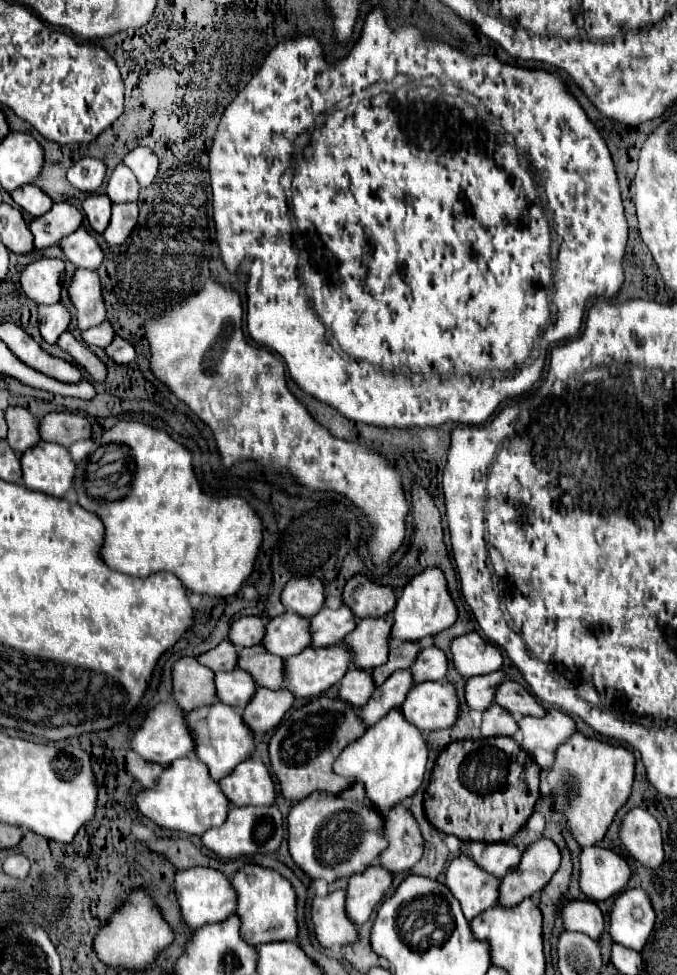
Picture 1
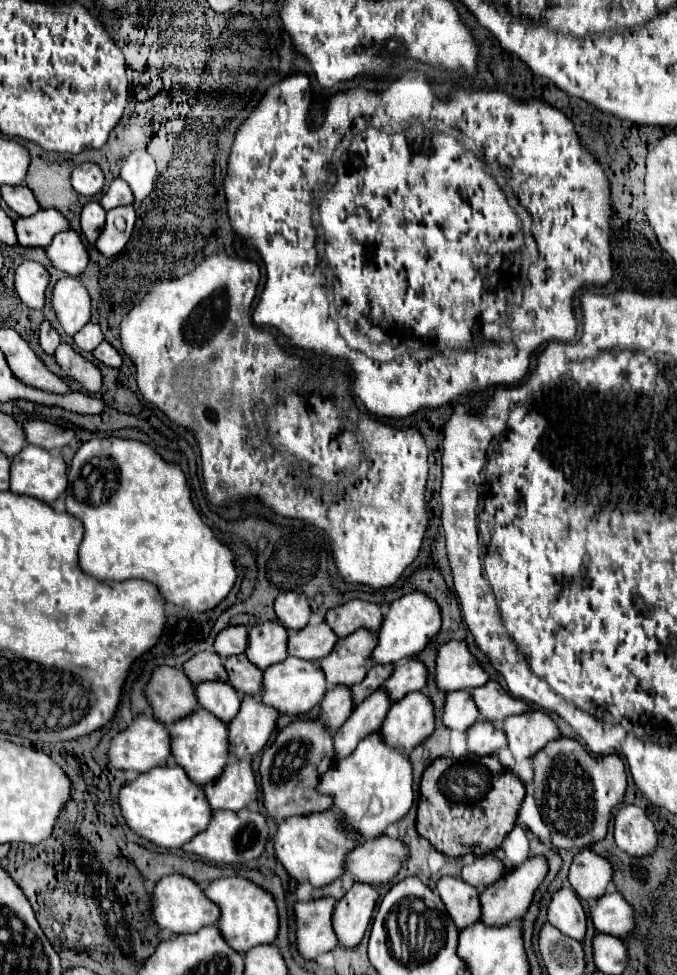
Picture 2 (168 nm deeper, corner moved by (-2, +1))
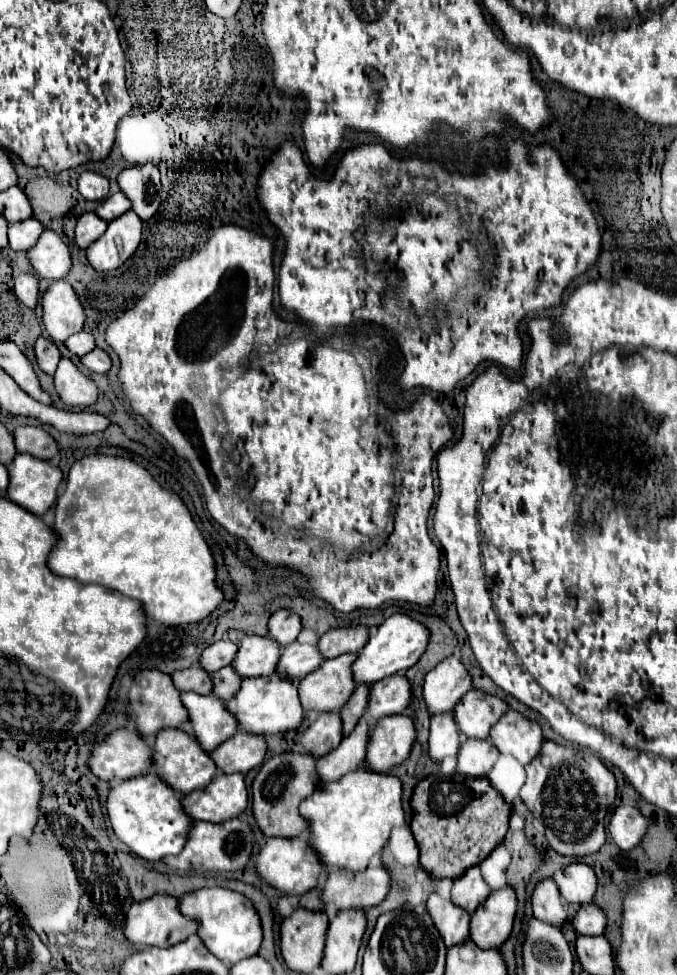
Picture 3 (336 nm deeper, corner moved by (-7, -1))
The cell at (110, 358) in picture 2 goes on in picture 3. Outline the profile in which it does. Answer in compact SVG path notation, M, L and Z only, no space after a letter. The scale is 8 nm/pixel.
M94 348L90 354L82 356L82 364L84 364L88 370L98 372L98 374L106 374L106 372L112 368L110 356L108 356L104 350L100 350L100 348Z

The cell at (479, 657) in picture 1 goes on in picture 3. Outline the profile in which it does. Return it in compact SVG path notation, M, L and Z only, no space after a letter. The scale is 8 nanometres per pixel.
M450 656L426 674L424 700L430 714L450 712L460 698L472 690L472 676L460 658Z

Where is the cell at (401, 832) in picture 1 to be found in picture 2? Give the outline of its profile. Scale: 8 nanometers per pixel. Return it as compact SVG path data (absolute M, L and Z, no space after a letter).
M381 836L379 840L367 840L367 844L359 844L351 850L345 860L345 872L355 882L383 886L397 876L407 856L407 846L401 840Z

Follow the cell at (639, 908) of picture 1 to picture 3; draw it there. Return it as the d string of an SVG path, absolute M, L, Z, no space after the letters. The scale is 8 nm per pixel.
M596 902L584 904L574 918L574 928L578 934L600 936L600 934L604 934L604 926L606 926L606 918L604 918L604 912L600 910L600 906L596 906Z

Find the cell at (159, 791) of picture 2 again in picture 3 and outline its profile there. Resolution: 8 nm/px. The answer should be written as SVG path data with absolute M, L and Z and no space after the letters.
M154 772L138 778L130 778L114 786L108 794L108 818L116 836L140 858L160 860L170 854L180 854L184 842L188 840L188 830L192 828L192 818L184 814L180 806L182 794L176 794L172 786L160 782Z

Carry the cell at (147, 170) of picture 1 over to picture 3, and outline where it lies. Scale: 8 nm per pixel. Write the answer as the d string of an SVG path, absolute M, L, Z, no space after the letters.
M152 162L126 168L118 176L120 190L130 198L132 210L142 218L148 220L160 206L160 172L158 166Z

